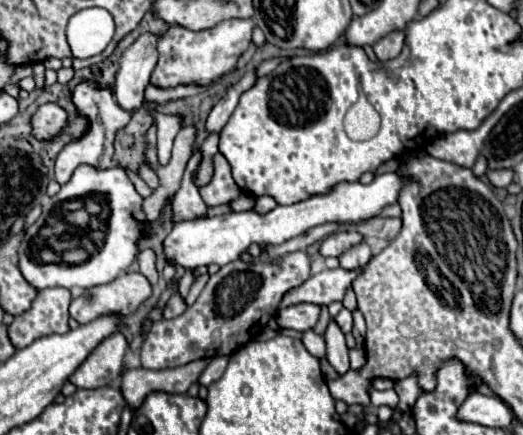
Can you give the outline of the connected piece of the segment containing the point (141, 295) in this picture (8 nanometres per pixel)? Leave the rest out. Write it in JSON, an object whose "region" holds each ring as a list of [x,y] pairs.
{"region":[[[123,272],[115,282],[87,288],[69,306],[69,316],[87,324],[99,316],[119,312],[131,316],[151,296],[151,284],[141,272]]]}

